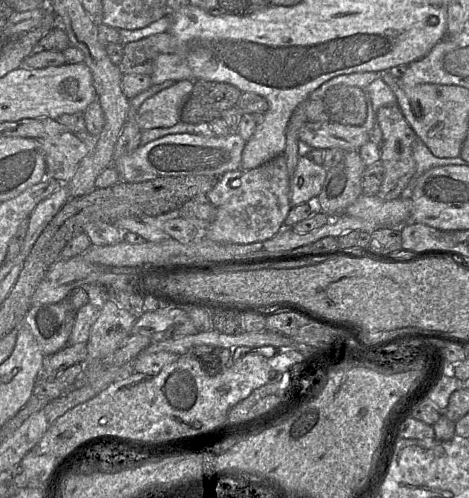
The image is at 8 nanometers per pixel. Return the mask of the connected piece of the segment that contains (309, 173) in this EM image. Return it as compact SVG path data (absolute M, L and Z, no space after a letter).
M300 156L290 179L290 203L293 206L314 202L326 178L326 169L306 156Z

